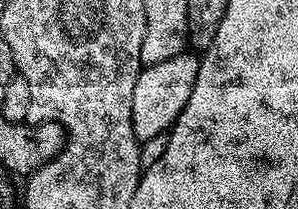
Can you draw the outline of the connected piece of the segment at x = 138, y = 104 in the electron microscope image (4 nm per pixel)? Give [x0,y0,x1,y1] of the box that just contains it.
[132,52,199,140]

